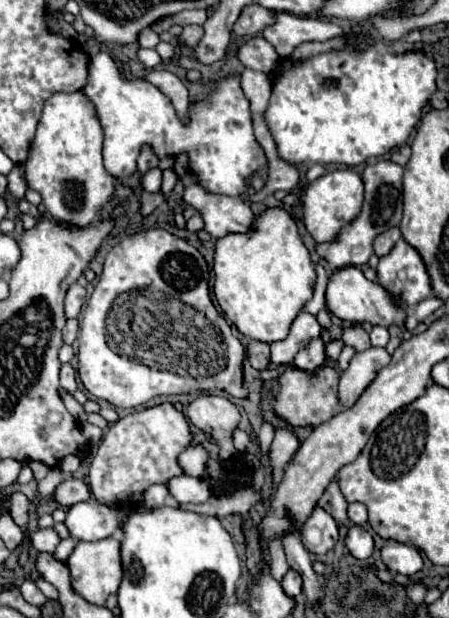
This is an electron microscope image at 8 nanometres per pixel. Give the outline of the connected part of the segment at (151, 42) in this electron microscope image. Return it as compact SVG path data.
M145 28L139 34L139 44L141 44L141 48L155 48L159 44L159 36L151 28Z

